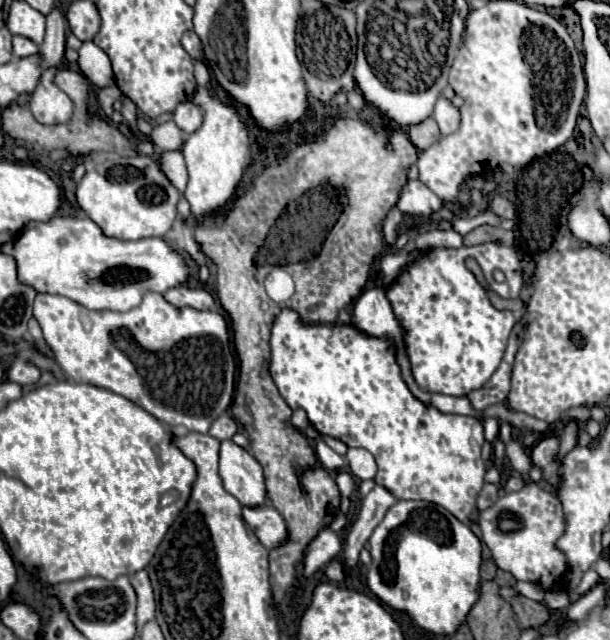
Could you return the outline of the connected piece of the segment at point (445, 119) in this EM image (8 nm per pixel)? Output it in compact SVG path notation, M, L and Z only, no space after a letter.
M439 98L433 110L433 118L439 124L441 136L449 136L459 128L459 110L447 100L447 98Z

